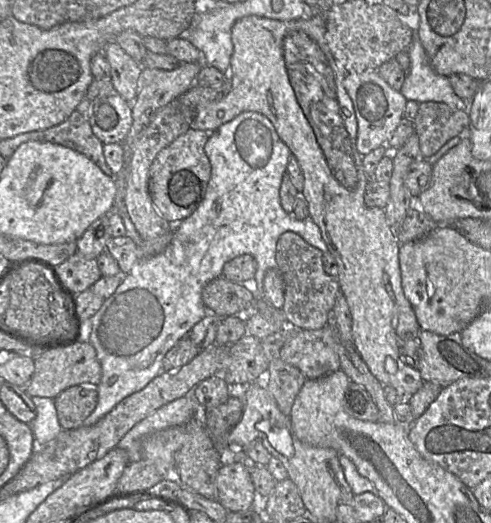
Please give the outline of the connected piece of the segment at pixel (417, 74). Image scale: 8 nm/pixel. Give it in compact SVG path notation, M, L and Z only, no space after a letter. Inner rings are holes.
M416 36L408 49L410 68L400 90L407 101L441 102L459 110L468 111L470 101L461 99L453 90L449 77L437 74L425 49Z

